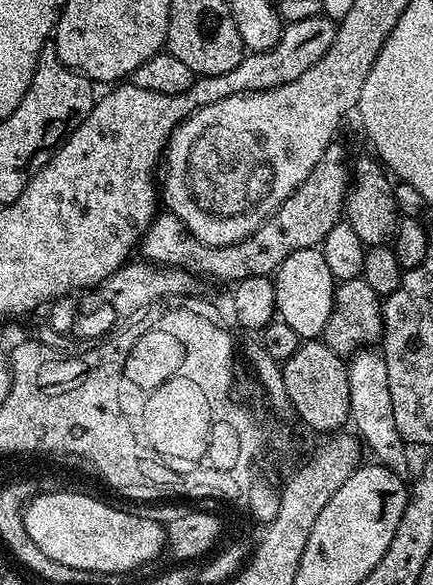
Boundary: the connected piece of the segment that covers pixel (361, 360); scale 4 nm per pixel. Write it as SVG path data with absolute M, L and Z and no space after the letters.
M374 348L357 350L348 360L348 386L351 403L349 404L350 424L360 437L362 444L375 455L374 460L387 466L393 474L408 478L409 465L408 444L399 435L395 426L394 404L391 403L390 379L384 356Z

